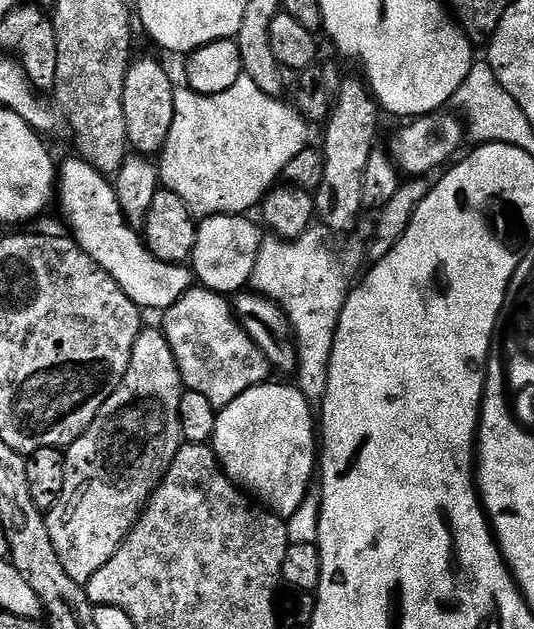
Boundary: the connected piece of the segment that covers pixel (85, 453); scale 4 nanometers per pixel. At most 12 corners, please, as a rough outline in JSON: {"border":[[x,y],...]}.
{"border":[[142,327],[123,382],[65,452],[48,509],[82,586],[183,443],[179,366]]}

